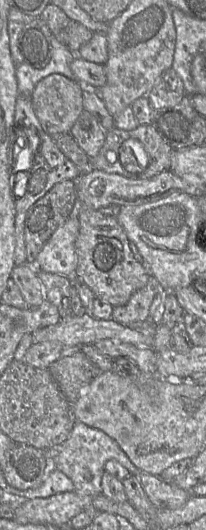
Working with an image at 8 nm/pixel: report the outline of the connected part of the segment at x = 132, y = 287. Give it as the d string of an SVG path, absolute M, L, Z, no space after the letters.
M78 204L80 227L75 242L77 267L75 275L87 285L96 298L113 307L127 304L131 296L146 286L149 274L133 256L130 240L115 216Z

